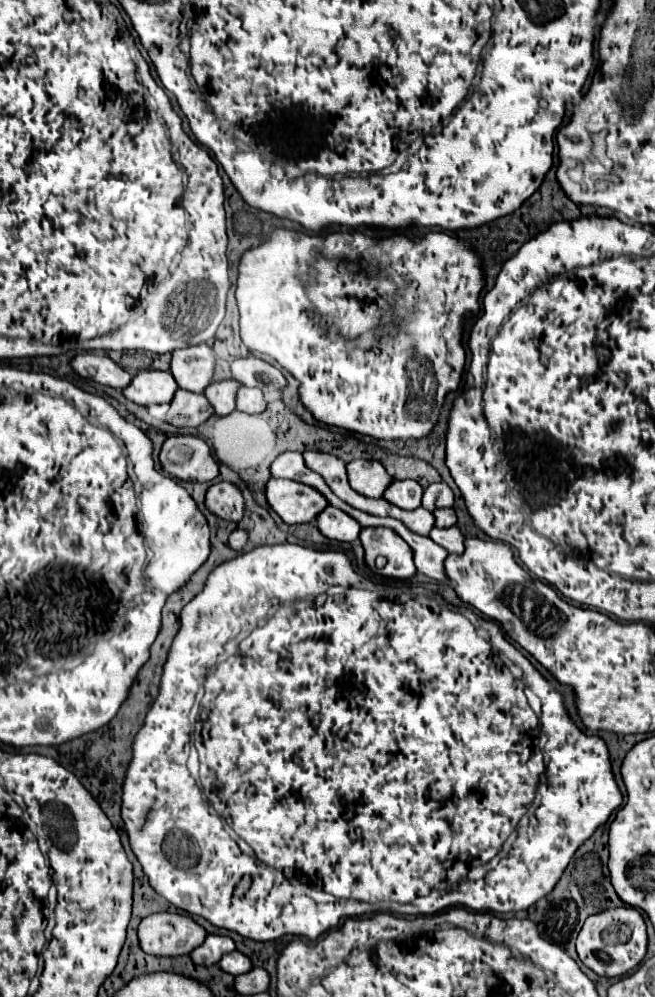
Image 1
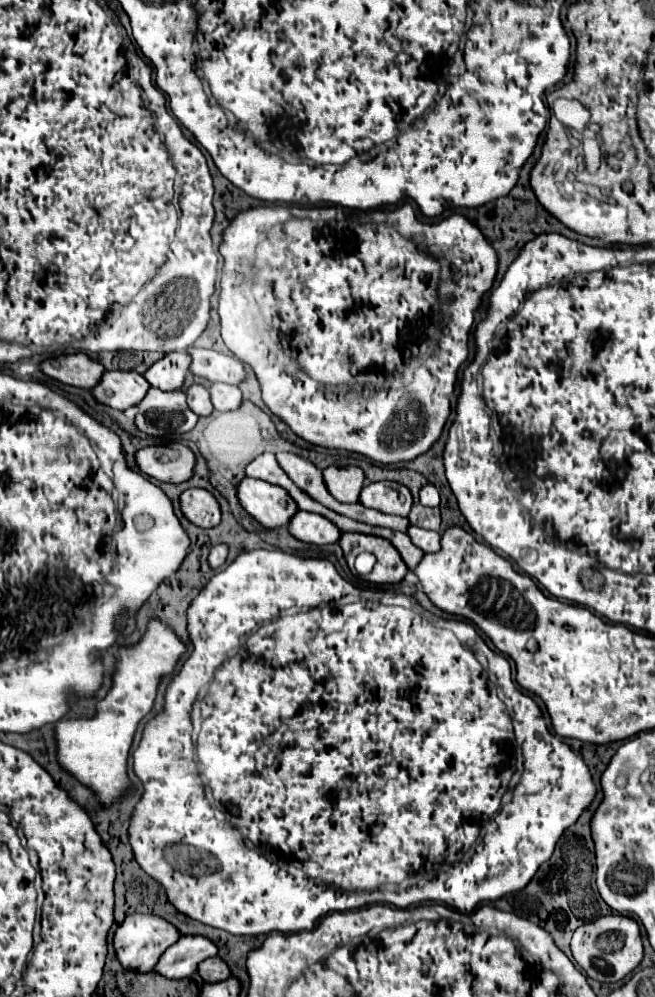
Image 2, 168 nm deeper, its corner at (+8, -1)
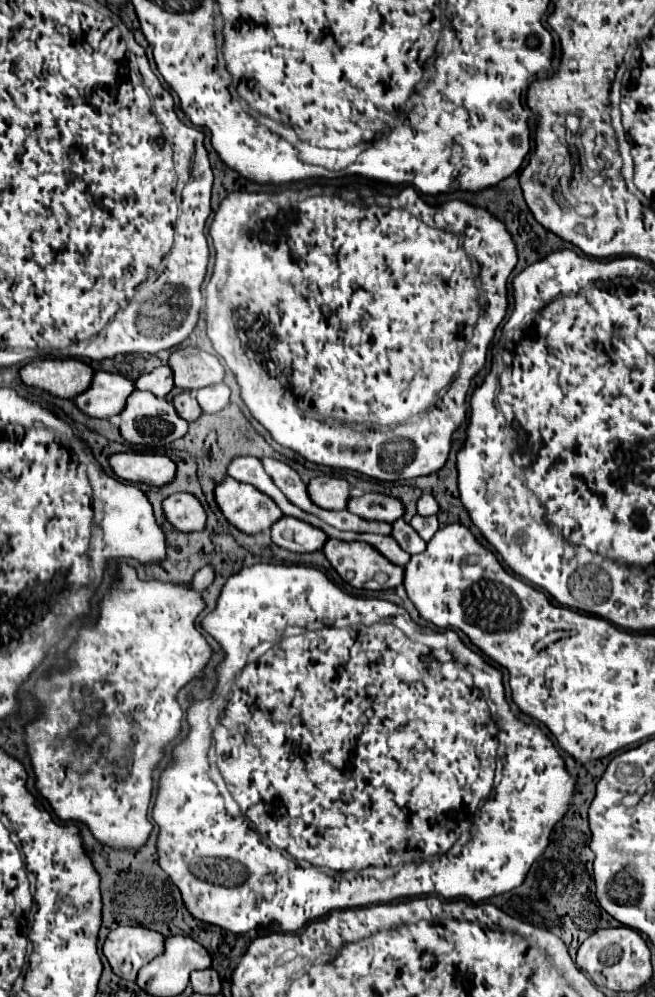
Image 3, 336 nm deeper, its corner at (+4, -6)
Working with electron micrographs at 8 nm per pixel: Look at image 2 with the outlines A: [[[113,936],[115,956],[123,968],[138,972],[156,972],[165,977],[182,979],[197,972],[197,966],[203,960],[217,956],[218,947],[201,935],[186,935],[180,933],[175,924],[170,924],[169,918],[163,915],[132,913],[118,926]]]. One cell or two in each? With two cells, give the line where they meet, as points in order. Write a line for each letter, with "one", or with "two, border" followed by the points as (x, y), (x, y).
A: two, border (182, 934), (175, 943), (170, 945), (161, 954), (153, 970)

